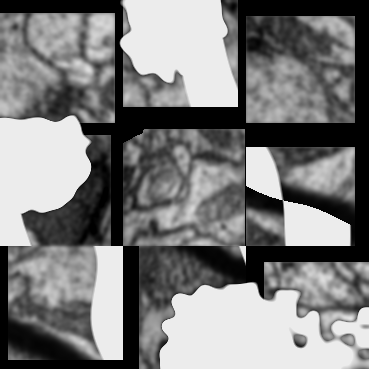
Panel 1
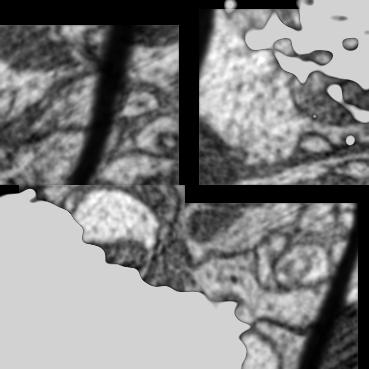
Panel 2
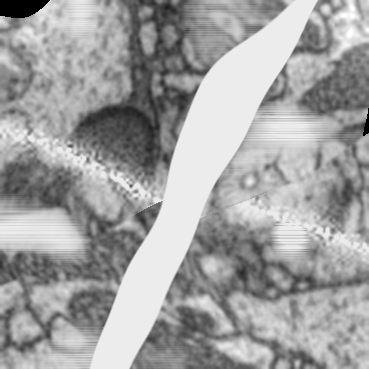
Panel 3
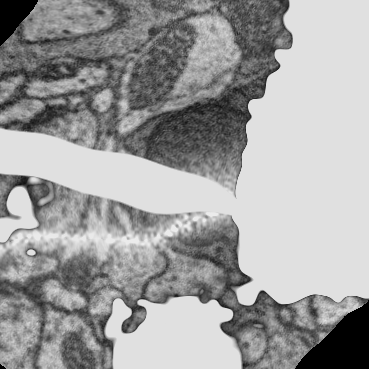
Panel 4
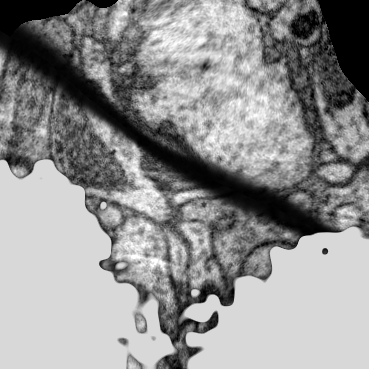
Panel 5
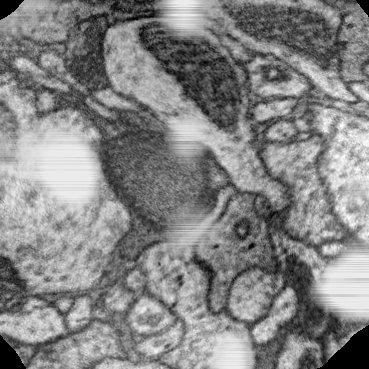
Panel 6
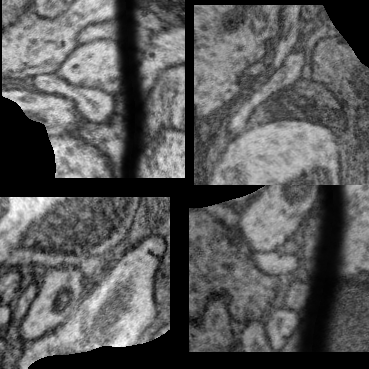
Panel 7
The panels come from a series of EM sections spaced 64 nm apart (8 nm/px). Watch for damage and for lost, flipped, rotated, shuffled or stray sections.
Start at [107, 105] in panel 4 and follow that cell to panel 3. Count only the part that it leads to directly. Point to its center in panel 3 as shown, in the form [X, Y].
[281, 279]

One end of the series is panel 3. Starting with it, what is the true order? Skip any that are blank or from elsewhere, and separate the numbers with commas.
3, 1, 2, 6, 7, 5, 4

